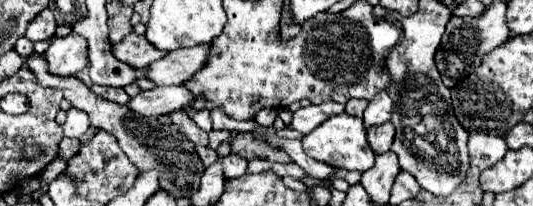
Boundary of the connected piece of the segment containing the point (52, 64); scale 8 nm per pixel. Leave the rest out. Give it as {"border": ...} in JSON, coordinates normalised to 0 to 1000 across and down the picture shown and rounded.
{"border":[[[141,155],[122,184],[96,184],[96,214],[81,272],[88,291],[92,359],[137,369],[167,311],[163,194]]]}

